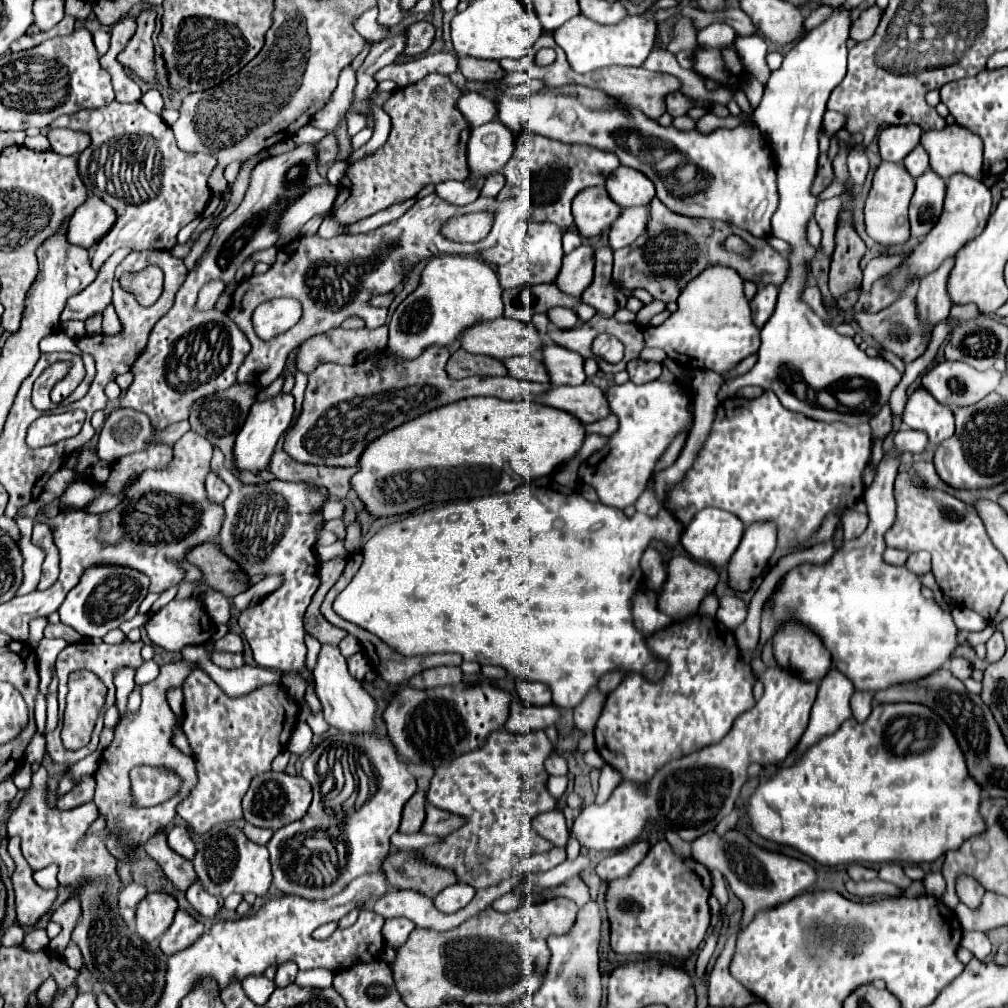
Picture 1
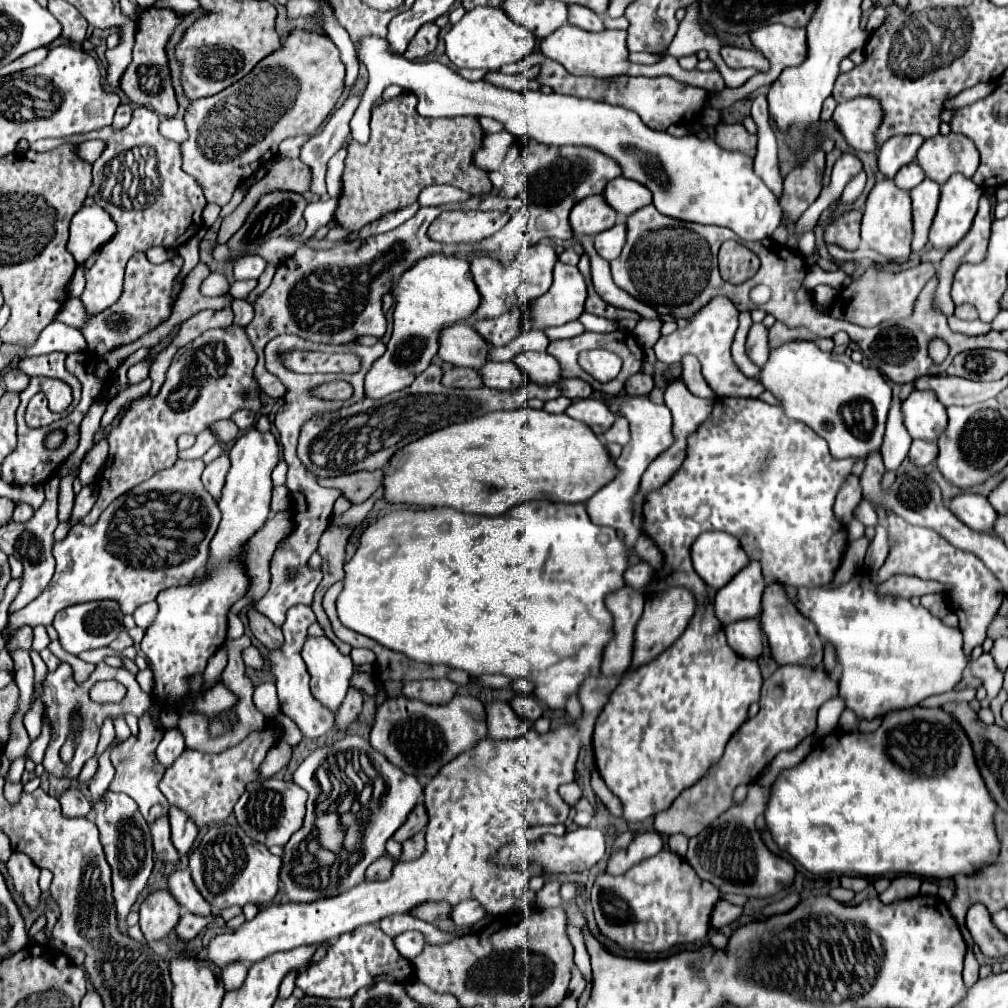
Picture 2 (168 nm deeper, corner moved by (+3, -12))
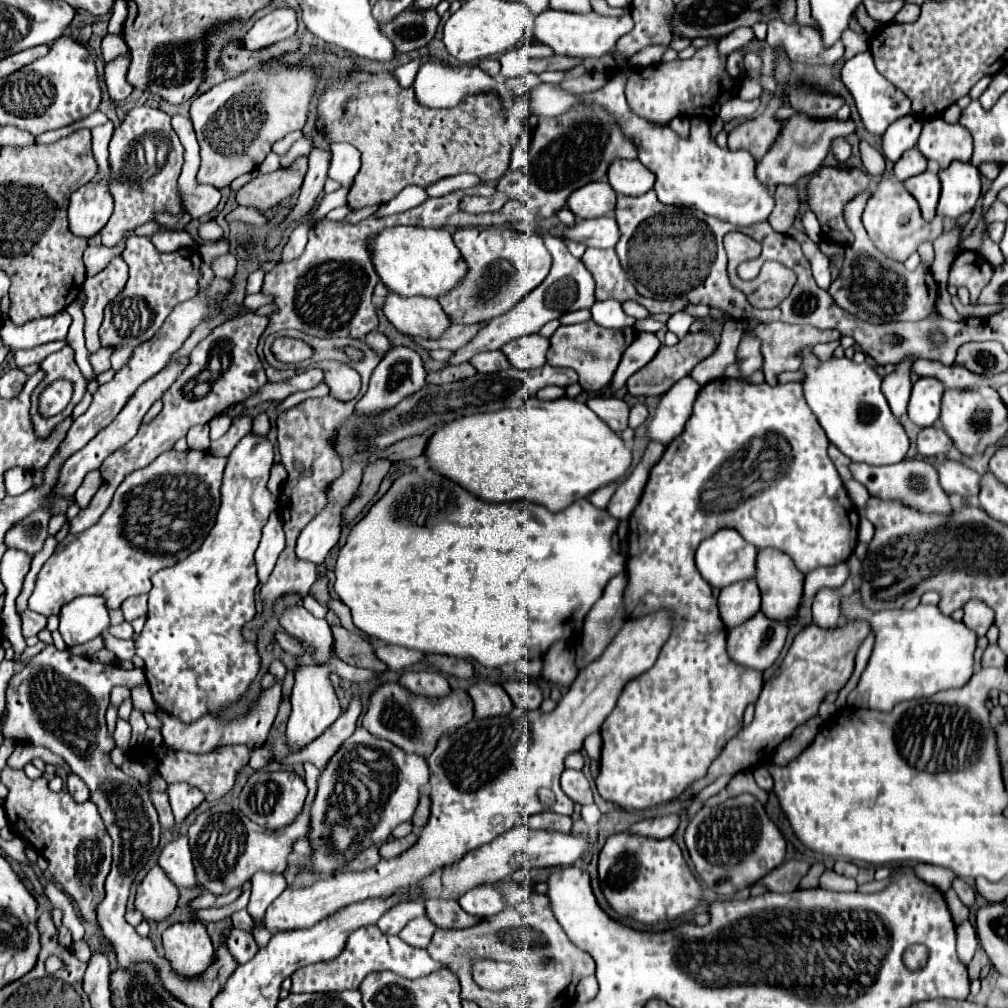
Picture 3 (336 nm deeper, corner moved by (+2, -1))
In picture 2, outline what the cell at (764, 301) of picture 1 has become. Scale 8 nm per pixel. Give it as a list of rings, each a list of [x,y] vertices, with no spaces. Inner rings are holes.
[[[755,322],[747,336],[747,354],[757,364],[763,366],[765,358],[769,356],[769,328],[763,322]]]

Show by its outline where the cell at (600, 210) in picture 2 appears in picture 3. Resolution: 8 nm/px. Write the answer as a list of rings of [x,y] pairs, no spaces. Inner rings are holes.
[[[590,183],[574,191],[566,205],[576,215],[576,219],[592,219],[592,217],[608,217],[614,213],[616,191],[606,183]]]

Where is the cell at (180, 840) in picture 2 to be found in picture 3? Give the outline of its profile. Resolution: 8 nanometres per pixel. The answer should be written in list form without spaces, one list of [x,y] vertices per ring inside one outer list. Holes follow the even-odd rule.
[[[170,783],[168,795],[170,795],[176,823],[180,823],[192,809],[196,809],[204,801],[202,791],[198,787],[188,785],[188,783]]]

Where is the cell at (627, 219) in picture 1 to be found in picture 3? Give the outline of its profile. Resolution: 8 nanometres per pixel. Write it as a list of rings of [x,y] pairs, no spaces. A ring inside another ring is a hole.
[[[602,217],[602,219],[582,219],[576,221],[572,227],[566,227],[562,237],[568,241],[578,241],[584,243],[586,247],[598,247],[598,249],[608,249],[618,243],[618,225],[612,217]]]

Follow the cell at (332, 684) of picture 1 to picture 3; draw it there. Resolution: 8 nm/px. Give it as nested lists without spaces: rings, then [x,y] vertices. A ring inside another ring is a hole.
[[[292,605],[280,615],[280,627],[284,633],[306,643],[320,665],[332,657],[332,633],[326,619],[316,619],[302,605]]]

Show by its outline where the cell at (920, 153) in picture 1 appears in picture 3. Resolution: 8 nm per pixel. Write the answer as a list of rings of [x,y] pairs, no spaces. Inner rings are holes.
[[[914,147],[910,151],[906,151],[896,163],[894,163],[894,175],[904,181],[912,175],[918,175],[918,173],[924,173],[926,171],[926,157]]]

